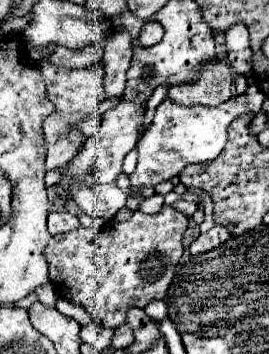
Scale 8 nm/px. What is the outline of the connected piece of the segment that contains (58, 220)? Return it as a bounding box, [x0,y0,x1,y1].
[49,213,79,235]

